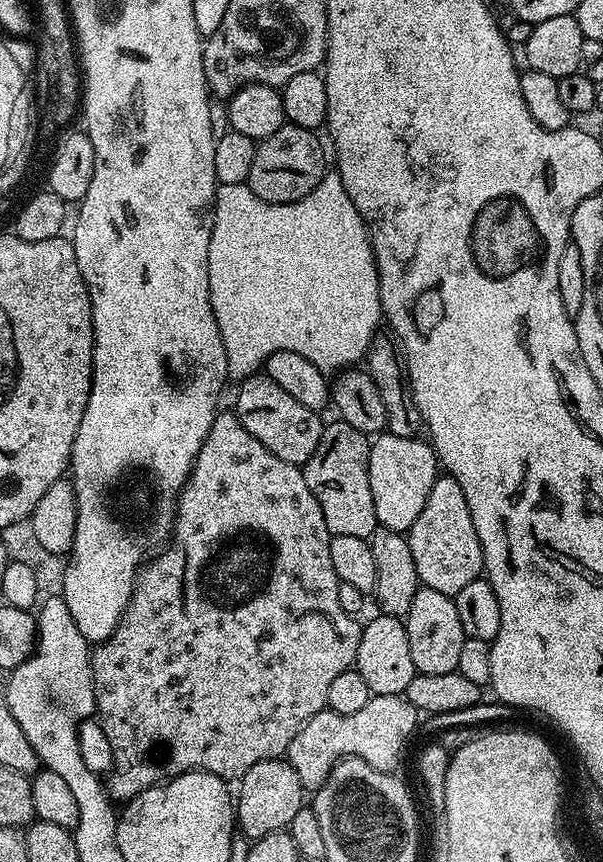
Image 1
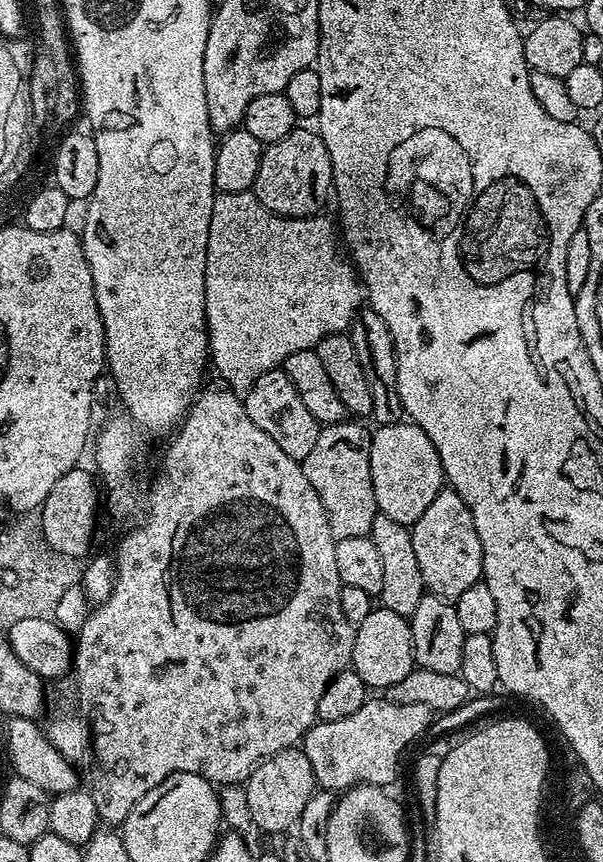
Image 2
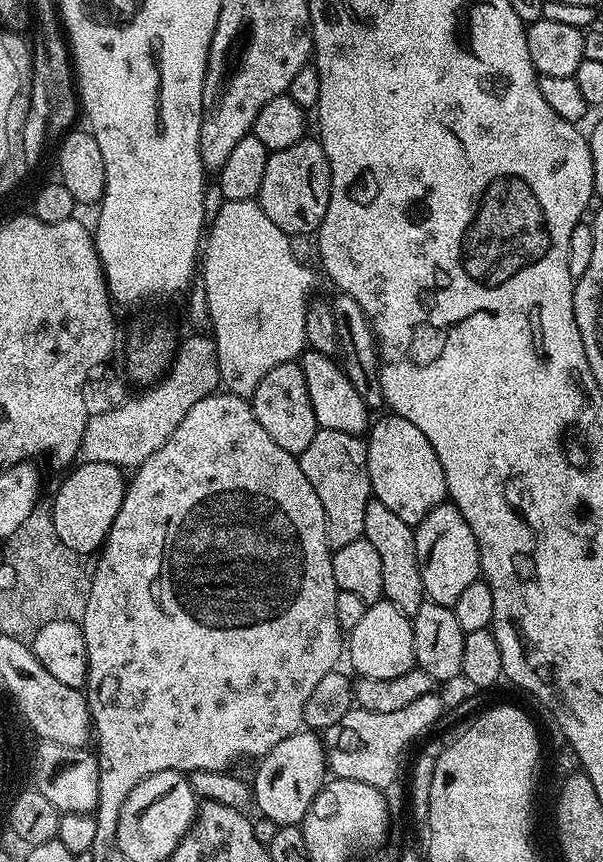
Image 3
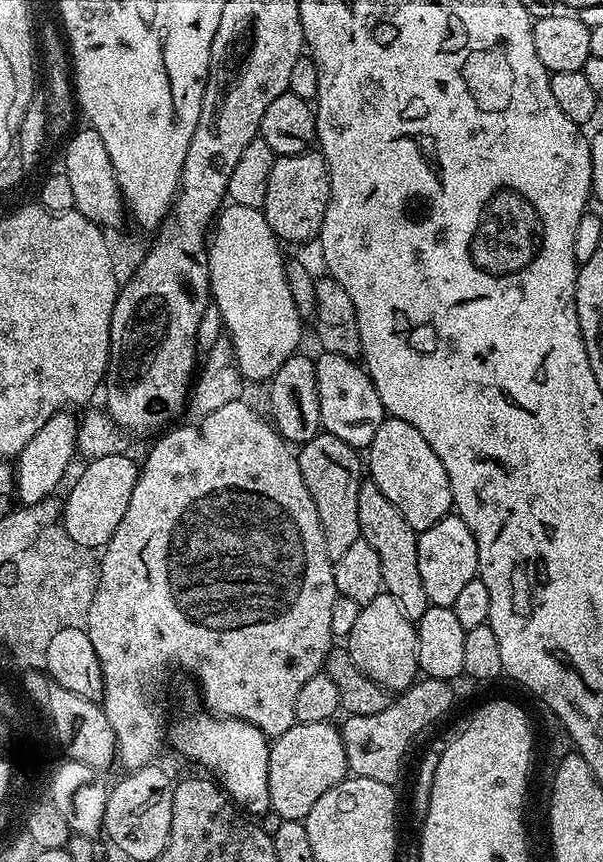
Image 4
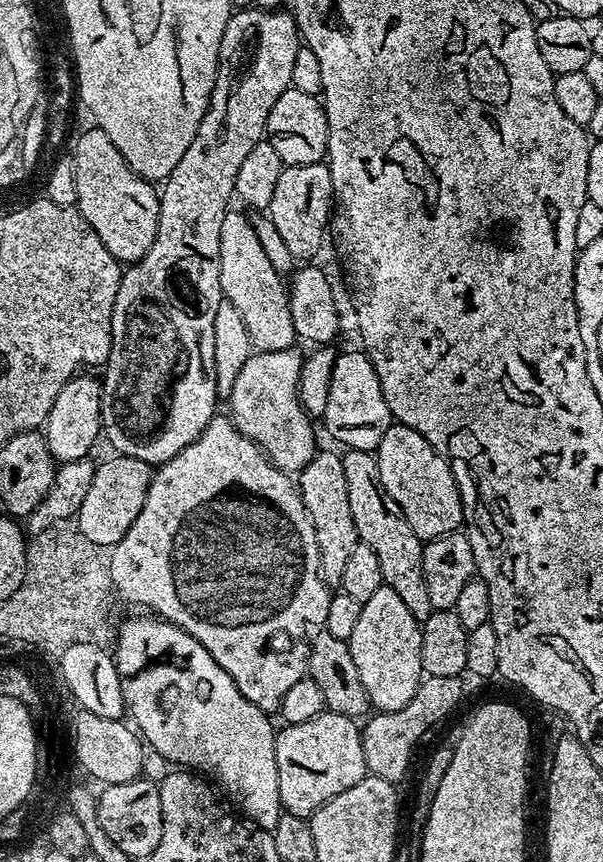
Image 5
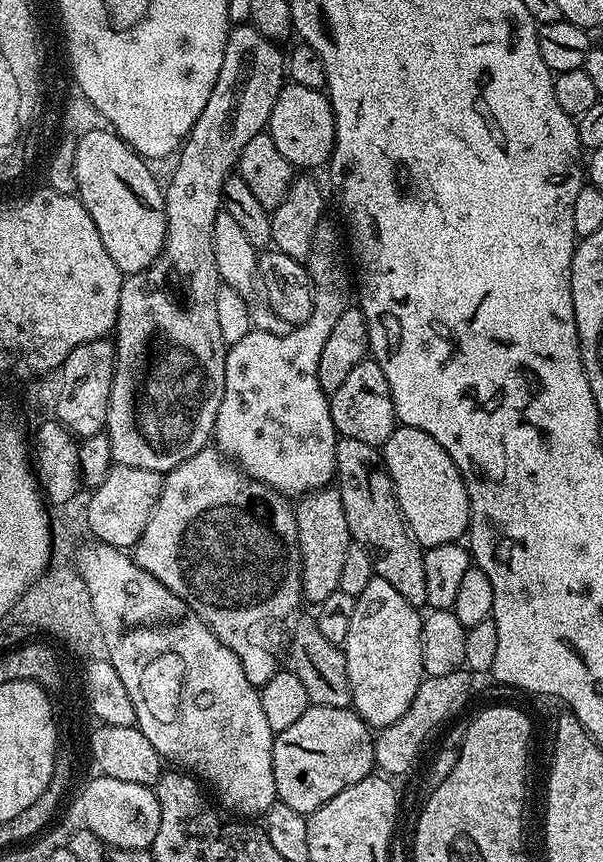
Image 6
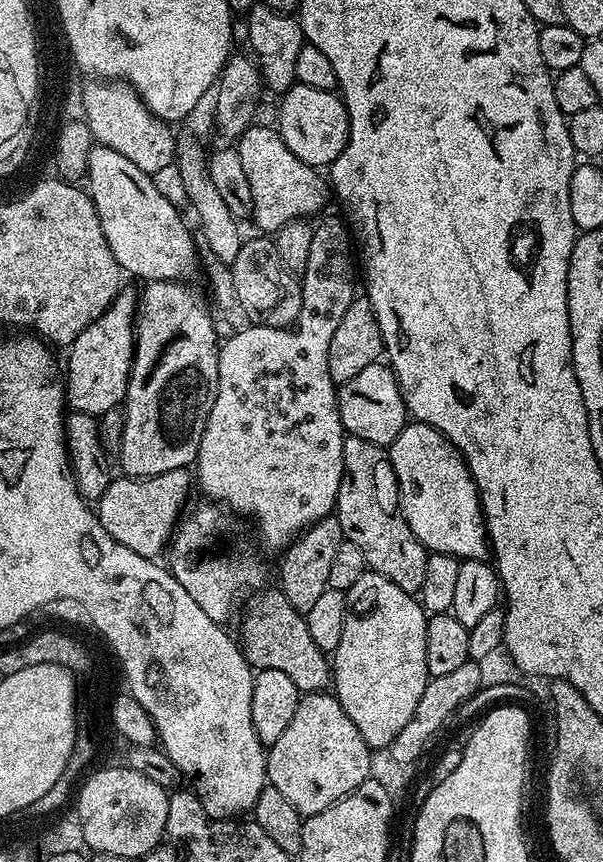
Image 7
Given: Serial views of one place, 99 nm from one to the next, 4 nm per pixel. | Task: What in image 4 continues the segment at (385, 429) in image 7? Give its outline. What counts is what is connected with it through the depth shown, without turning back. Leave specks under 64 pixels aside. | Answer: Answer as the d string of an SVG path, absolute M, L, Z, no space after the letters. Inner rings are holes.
M321 351L315 357L316 381L318 382L318 408L323 431L334 434L334 438L342 438L351 448L367 449L374 442L374 434L378 434L378 426L386 419L382 406L382 398L378 398L378 390L368 376L363 363L346 358L342 354L330 354Z

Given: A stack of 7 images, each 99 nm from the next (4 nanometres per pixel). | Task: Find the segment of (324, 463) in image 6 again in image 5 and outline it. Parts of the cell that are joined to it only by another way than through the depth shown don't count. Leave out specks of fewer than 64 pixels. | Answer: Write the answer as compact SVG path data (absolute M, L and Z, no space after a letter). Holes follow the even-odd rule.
M293 346L273 352L253 351L239 371L232 392L226 397L226 403L232 407L232 412L230 411L232 425L243 436L250 438L259 448L264 449L264 453L277 468L283 468L289 474L299 473L300 469L316 457L318 451L316 432L312 429L313 417L300 407L296 394L296 380L300 377L300 371L304 365L304 356L298 349L299 347Z

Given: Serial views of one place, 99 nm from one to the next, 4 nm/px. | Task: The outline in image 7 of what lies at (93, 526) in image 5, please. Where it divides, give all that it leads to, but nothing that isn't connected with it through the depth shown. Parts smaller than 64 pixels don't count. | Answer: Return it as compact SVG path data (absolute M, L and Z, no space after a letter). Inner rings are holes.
M188 468L166 470L166 474L157 476L120 474L106 486L106 494L102 494L94 511L114 542L122 542L126 550L134 550L134 554L142 554L142 558L156 560L163 557L169 547L176 525L189 503L191 488L194 488L194 476Z

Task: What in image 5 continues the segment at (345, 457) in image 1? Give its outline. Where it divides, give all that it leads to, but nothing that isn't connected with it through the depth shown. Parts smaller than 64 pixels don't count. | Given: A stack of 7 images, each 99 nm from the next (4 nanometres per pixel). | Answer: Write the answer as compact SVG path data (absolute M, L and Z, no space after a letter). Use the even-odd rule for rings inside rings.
M317 451L316 457L298 473L300 497L306 506L306 514L310 514L310 522L314 526L314 538L318 542L318 558L320 559L320 577L329 586L339 585L349 555L354 546L360 543L360 535L354 526L354 517L350 514L350 497L346 491L346 470L342 470L343 455L338 451Z

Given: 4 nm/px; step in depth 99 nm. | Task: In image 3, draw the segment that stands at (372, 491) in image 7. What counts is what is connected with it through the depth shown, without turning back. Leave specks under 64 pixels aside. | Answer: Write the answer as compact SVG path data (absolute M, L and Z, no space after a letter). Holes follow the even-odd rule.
M371 499L366 506L366 526L363 539L378 550L378 558L382 562L382 590L384 599L389 600L402 614L409 618L418 614L420 607L426 602L422 574L418 566L418 550L416 549L416 533L413 525L402 522L390 506L386 506L378 499Z

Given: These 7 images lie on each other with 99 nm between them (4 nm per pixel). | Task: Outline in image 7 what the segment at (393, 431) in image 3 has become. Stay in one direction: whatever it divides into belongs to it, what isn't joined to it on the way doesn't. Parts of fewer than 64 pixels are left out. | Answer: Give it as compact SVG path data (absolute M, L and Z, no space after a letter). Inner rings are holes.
M419 422L405 424L402 434L398 434L398 438L387 445L386 451L398 482L400 513L404 515L404 521L410 526L414 538L418 538L418 542L422 542L429 553L441 552L460 560L488 560L490 545L486 535L484 511L480 505L476 483L461 452L441 432Z

